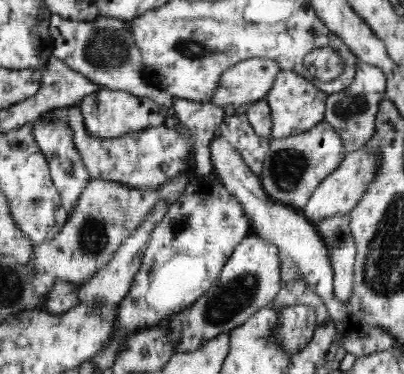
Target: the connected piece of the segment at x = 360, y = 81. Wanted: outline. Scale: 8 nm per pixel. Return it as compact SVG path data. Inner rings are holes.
M358 59L355 77L352 84L348 85L348 89L327 96L323 121L334 127L344 143L344 149L348 152L363 148L373 135L381 100L387 99L386 77L380 68Z

